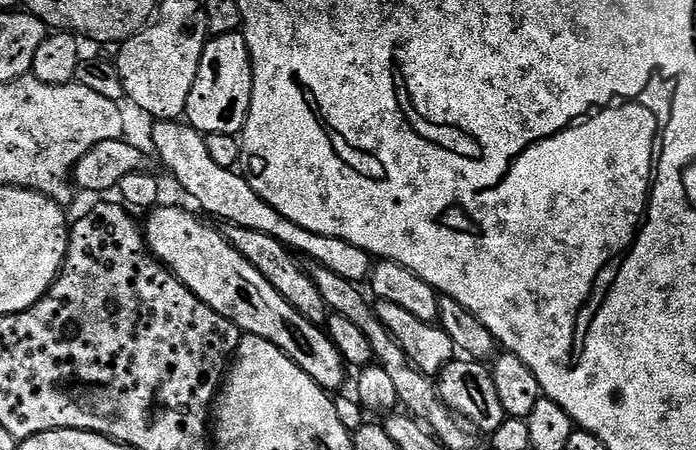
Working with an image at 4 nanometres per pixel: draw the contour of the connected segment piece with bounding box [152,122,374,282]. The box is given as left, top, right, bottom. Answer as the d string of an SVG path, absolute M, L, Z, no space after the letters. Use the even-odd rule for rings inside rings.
M160 122L152 132L152 144L160 155L168 172L209 212L228 224L237 224L245 228L248 234L261 232L270 234L279 244L299 254L309 256L321 268L328 268L334 274L353 282L367 281L374 267L373 257L345 240L333 236L319 236L302 226L292 224L279 216L272 207L263 200L244 179L239 171L218 166L218 162L210 162L210 154L206 151L204 136L195 128L184 122Z

